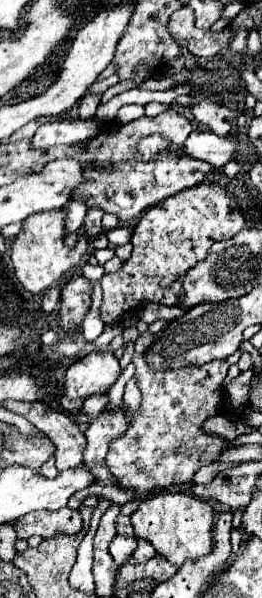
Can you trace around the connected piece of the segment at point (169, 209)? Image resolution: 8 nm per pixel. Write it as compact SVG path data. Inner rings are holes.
M202 182L194 188L186 188L186 192L178 192L178 196L170 196L170 200L162 200L162 204L156 204L146 212L132 238L134 250L132 256L122 264L122 268L116 274L104 274L100 278L102 286L102 306L100 306L100 318L102 322L122 322L128 312L136 312L142 302L156 302L164 306L178 306L178 300L182 298L182 280L186 272L198 262L206 258L206 252L210 252L210 246L218 240L230 240L242 230L242 208L238 204L238 198L222 184L218 182Z

